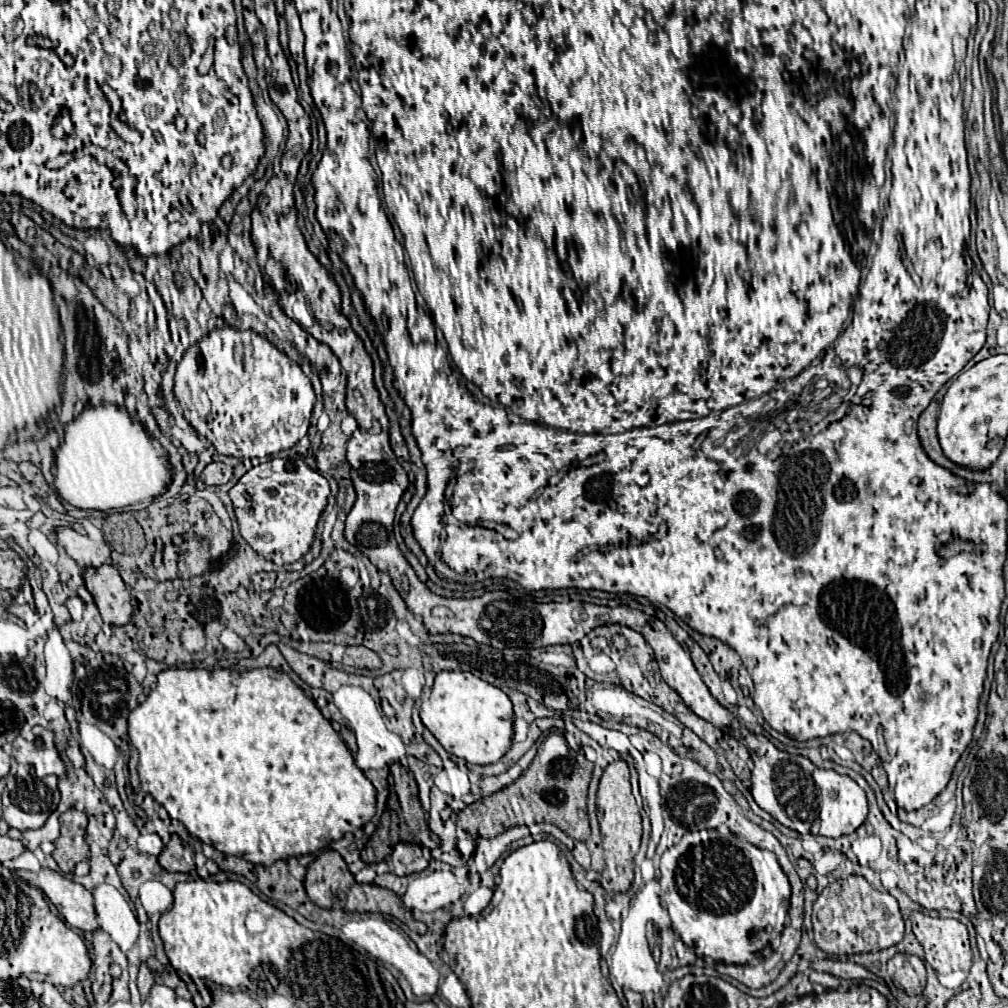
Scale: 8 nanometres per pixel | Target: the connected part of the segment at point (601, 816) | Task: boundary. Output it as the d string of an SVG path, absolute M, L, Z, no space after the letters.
M624 760L612 762L602 778L600 778L600 788L597 790L597 817L600 820L600 832L602 832L602 844L604 844L604 860L606 868L610 872L610 882L614 892L628 892L630 884L634 880L634 856L640 848L640 838L642 838L642 820L640 820L640 810L630 792L630 772L628 764Z

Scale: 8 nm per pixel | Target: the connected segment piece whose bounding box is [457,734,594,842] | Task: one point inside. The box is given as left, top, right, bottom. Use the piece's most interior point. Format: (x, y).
(554, 789)

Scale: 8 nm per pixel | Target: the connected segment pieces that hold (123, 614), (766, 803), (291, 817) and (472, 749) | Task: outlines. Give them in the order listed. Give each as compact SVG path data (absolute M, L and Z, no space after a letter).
M112 564L100 568L88 568L84 572L84 584L94 596L94 602L106 624L124 626L132 618L130 592Z
M760 736L760 748L748 748L754 768L752 768L752 796L756 804L766 810L772 818L776 818L780 824L798 830L800 834L820 834L828 838L838 838L844 834L852 834L868 816L868 802L866 792L850 778L840 776L834 770L822 770L814 766L808 758L798 754L788 754L778 750L768 738Z
M168 668L158 674L156 688L146 696L146 700L130 712L128 716L128 734L132 744L138 748L139 764L138 774L142 782L142 790L150 794L158 804L166 808L170 818L180 820L186 830L200 838L204 844L214 846L216 850L232 856L242 856L248 862L270 866L276 860L288 860L292 856L302 854L316 854L324 850L328 844L340 840L346 834L360 830L366 822L372 820L376 812L376 788L372 782L362 774L362 770L354 764L354 758L338 736L338 732L330 726L330 722L320 714L314 700L304 696L304 692L290 680L290 676L276 672L274 668L256 668L246 672L234 672L228 668L218 670L180 670Z
M440 672L430 698L422 702L420 718L450 754L470 764L494 764L512 744L514 710L510 698L470 672Z

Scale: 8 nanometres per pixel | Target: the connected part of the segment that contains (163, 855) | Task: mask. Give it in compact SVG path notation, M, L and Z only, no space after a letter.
M172 834L170 842L160 852L158 862L168 872L186 872L186 874L194 874L196 872L192 848L188 844L184 844L176 834Z

